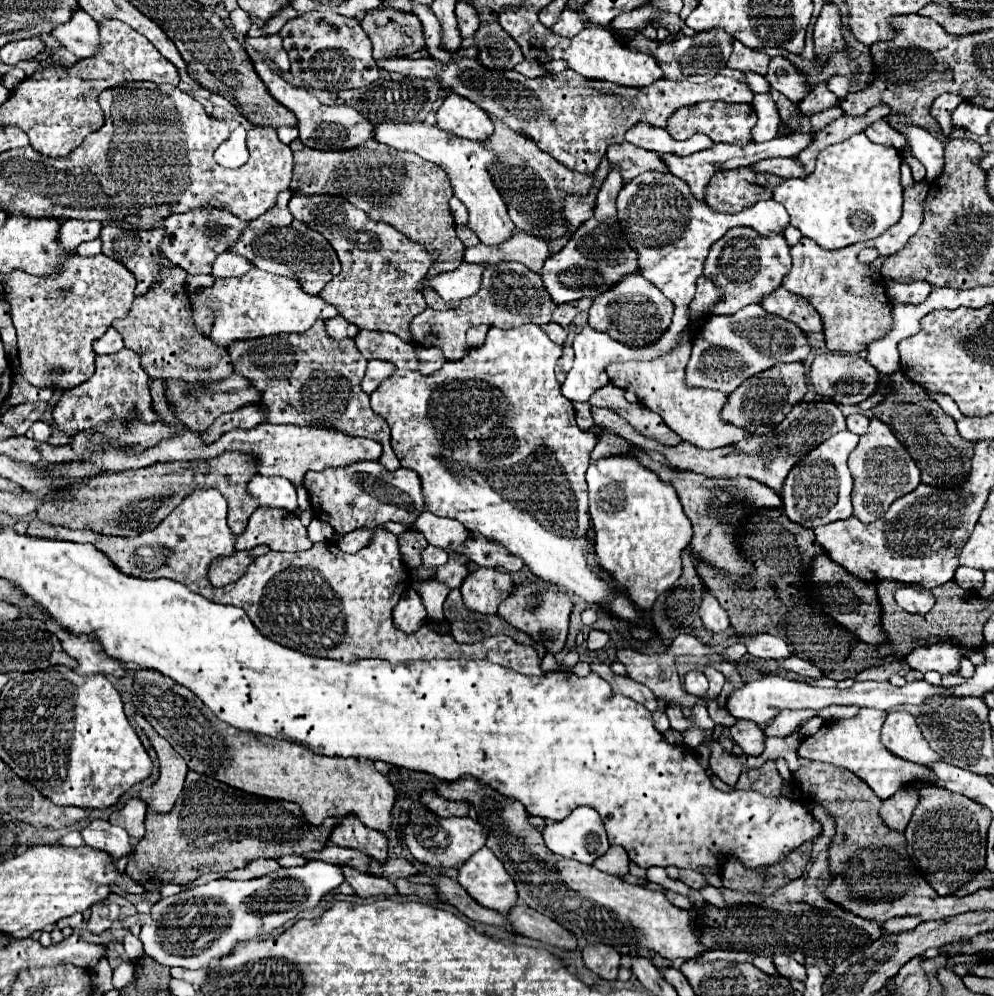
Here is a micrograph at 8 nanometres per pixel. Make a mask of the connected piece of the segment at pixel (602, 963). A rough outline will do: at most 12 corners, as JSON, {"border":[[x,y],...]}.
{"border":[[606,944],[582,950],[586,968],[604,980],[616,980],[620,954]]}

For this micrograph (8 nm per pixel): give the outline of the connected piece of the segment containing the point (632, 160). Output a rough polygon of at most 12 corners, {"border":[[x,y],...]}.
{"border":[[630,142],[610,146],[608,160],[624,182],[646,170],[668,170],[656,152]]}

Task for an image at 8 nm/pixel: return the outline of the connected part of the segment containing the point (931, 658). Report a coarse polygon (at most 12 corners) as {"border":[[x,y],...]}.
{"border":[[952,644],[918,648],[912,670],[954,674],[962,654]]}

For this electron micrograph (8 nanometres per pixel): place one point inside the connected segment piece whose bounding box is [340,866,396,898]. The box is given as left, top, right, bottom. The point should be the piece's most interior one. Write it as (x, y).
(365, 885)

